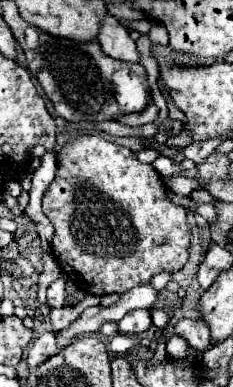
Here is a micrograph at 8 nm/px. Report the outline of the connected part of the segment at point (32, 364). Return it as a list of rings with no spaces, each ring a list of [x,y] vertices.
[[[52,332],[42,334],[42,336],[34,342],[34,346],[28,350],[28,358],[26,358],[28,368],[34,370],[36,366],[40,366],[44,360],[48,360],[50,356],[54,356],[56,348],[58,348],[58,344],[56,344],[54,334],[52,334]]]

